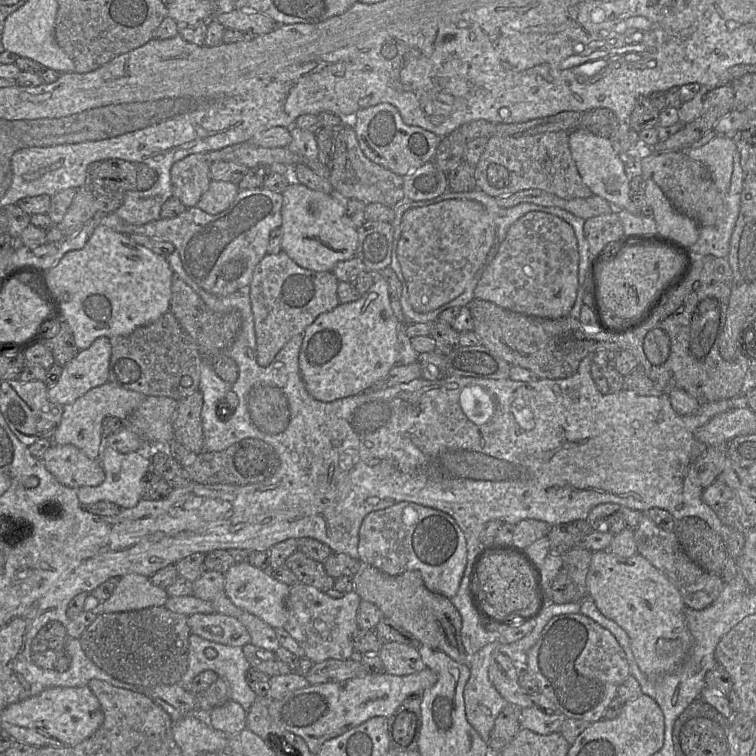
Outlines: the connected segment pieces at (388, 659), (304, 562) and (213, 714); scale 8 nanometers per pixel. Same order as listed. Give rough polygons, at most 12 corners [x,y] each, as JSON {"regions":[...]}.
{"regions":[[[383,642],[385,672],[405,676],[426,669],[418,650]],[[300,550],[285,565],[303,584],[325,593],[335,579]],[[229,700],[207,713],[215,730],[233,735],[246,728],[247,712]]]}

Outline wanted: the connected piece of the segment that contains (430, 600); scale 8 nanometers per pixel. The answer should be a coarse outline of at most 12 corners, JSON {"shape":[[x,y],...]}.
{"shape":[[360,563],[361,600],[470,667],[460,613],[418,571]]}

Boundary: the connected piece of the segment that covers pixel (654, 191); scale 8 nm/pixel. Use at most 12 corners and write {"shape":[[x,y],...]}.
{"shape":[[652,180],[644,196],[660,237],[691,247],[700,226],[678,212]]}

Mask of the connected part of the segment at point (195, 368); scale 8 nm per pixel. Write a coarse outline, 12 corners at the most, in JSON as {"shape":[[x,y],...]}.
{"shape":[[171,311],[111,337],[108,382],[177,401],[202,358]]}

